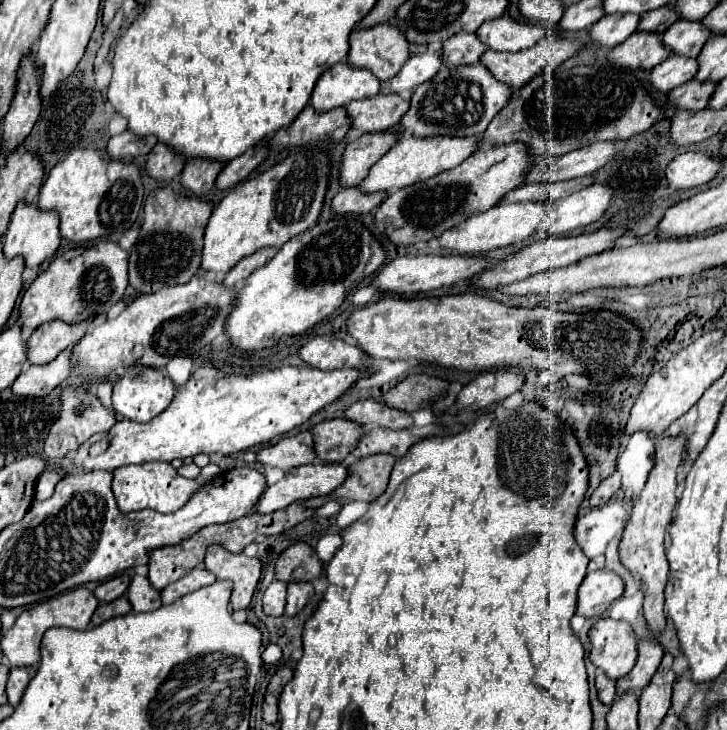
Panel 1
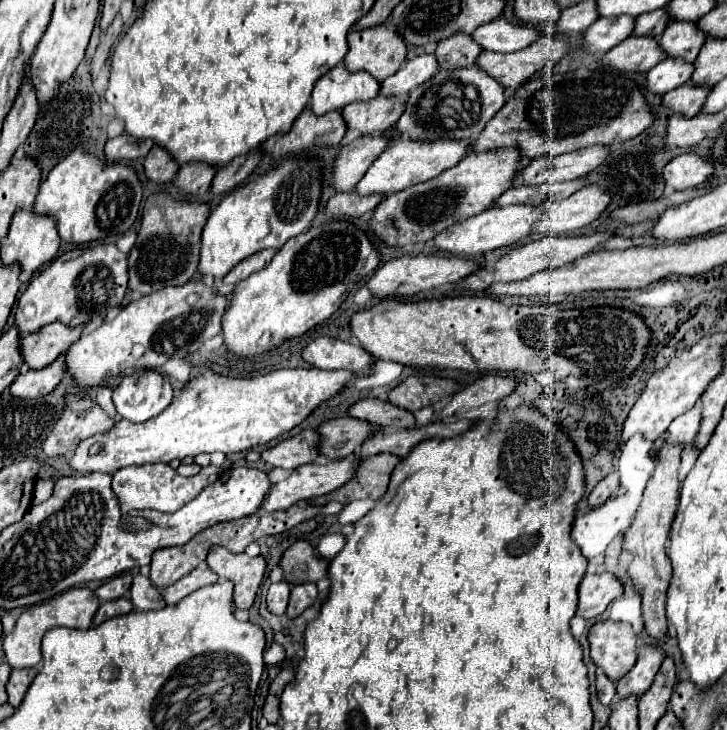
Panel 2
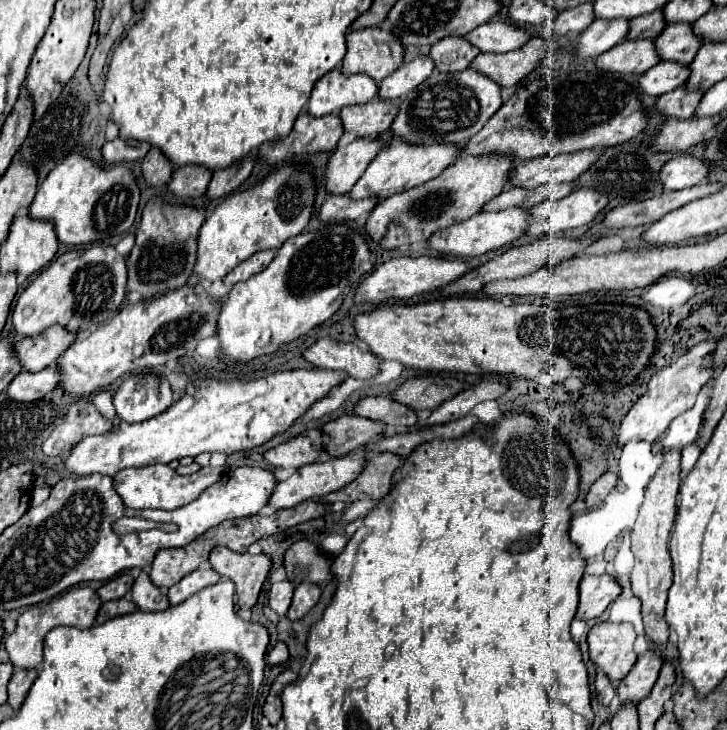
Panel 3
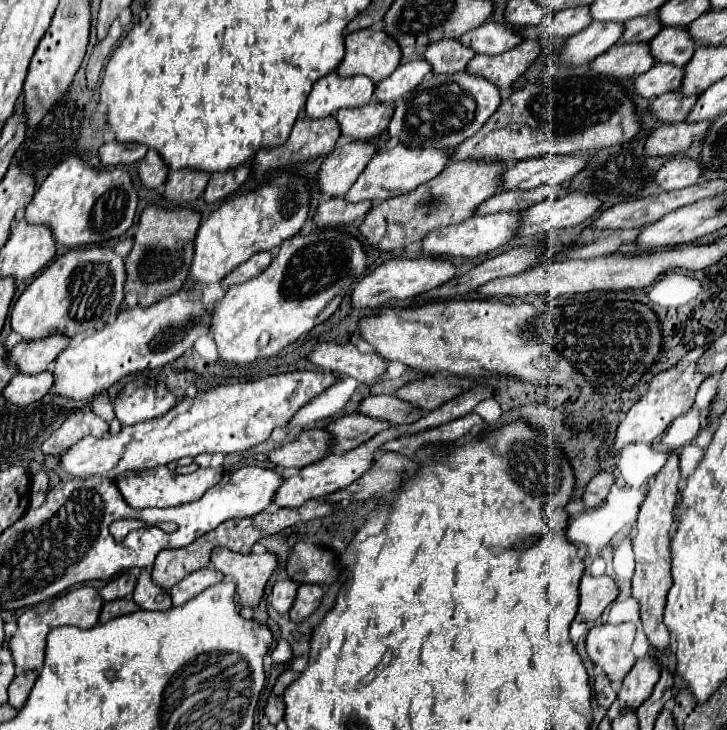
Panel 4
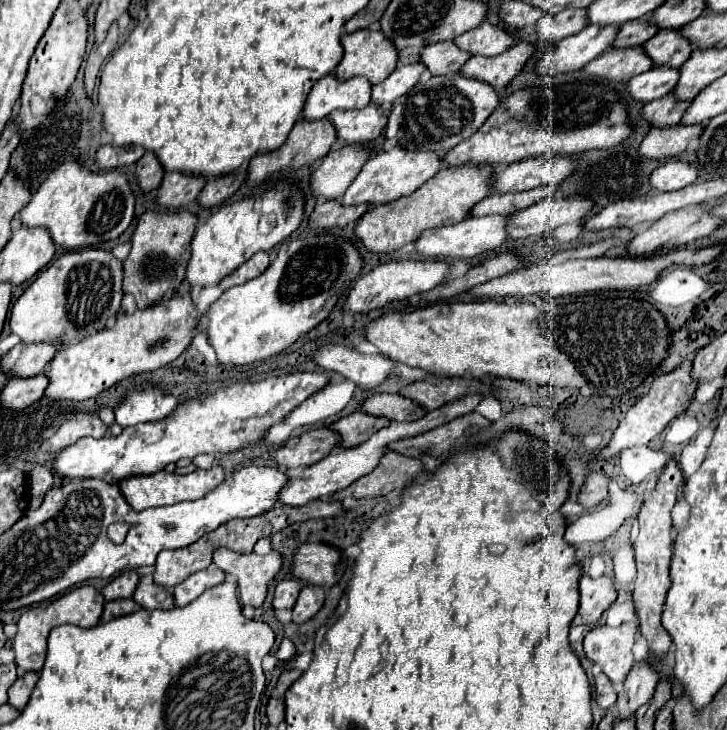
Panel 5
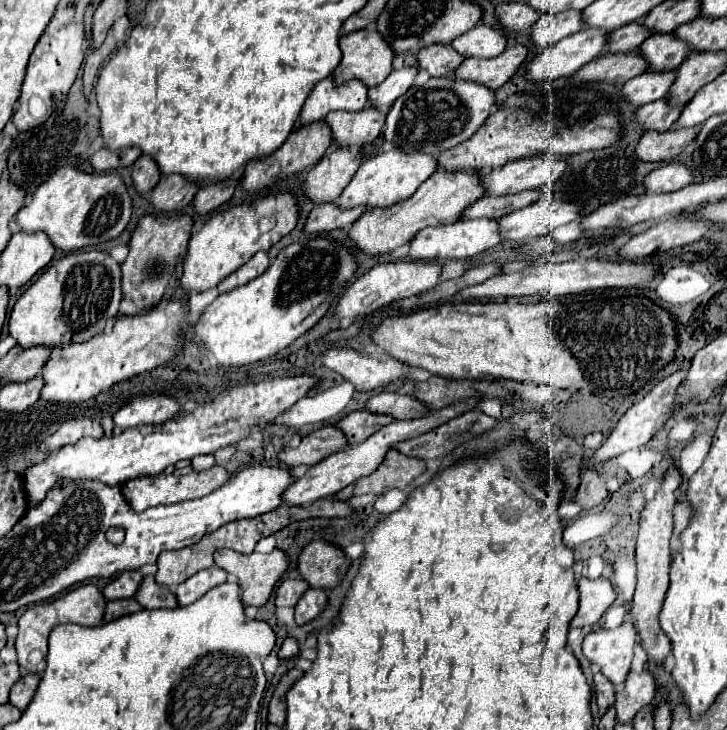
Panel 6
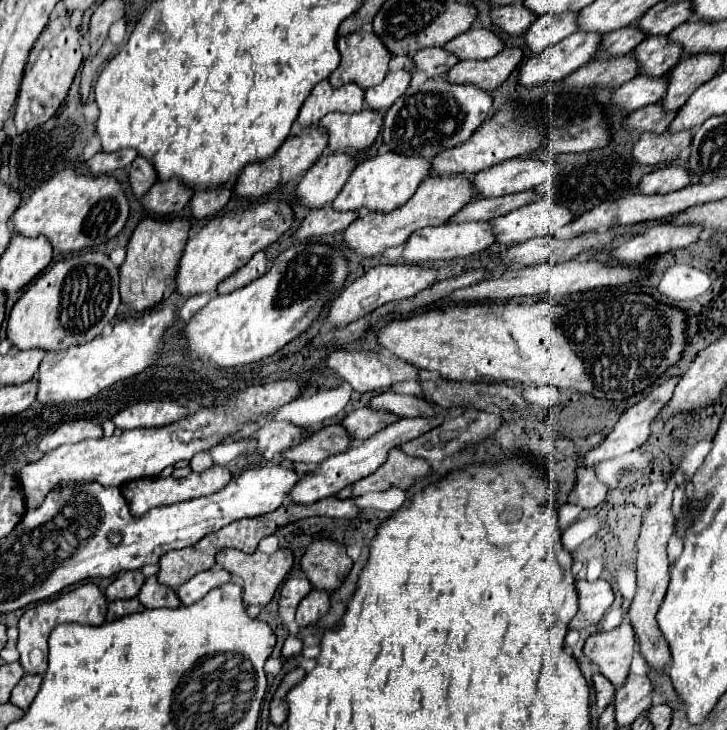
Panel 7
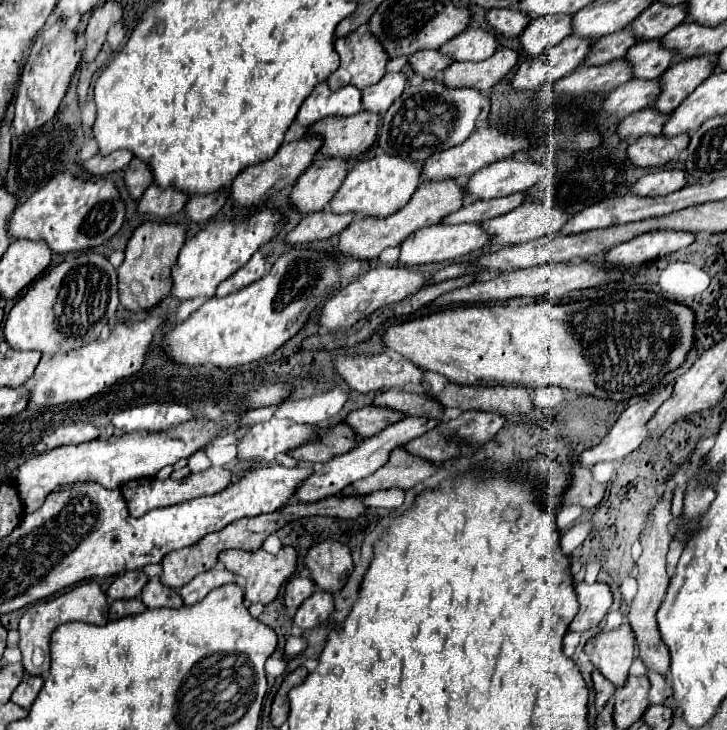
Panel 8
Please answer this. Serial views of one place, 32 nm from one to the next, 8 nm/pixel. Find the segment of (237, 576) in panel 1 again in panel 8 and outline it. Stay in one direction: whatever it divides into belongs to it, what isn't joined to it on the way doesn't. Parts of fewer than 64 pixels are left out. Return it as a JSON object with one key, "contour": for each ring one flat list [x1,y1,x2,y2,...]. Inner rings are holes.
{"contour":[[284,546,280,548,276,554,264,552,264,550,256,550,256,552,246,552,246,550,224,550,220,552,218,560,232,570,234,574,246,578,246,590,244,590,244,598,248,602,264,602,270,604,272,600,276,600,280,588,292,578,292,574,296,572,296,564,298,564,298,550,294,546]]}

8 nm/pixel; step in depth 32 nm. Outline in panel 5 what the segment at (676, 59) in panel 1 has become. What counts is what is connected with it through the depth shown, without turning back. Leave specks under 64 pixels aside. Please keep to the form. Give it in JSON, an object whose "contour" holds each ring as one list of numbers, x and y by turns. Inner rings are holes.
{"contour":[[652,68,640,76,634,76,626,84,626,92,636,102,652,102,652,100,658,100,658,98,666,96,668,92,672,92,672,88,676,86,676,80,678,80,678,70]]}

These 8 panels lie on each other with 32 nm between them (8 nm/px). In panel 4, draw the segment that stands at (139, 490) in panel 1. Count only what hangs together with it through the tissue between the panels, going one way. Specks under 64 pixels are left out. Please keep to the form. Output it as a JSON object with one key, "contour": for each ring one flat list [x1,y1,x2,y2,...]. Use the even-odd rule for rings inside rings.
{"contour":[[156,468,156,472,136,472,132,476,120,476,120,480,116,480,116,486,120,490,120,494,124,496,124,500,136,508,136,510,142,510,142,508,152,508,152,506,178,506,178,504,184,504,184,502,192,502,192,500,198,500,200,496,204,496,206,490,210,490,212,486,216,486,216,482,220,482,220,474,224,474,224,470,220,468,200,468,192,474,186,474,186,476,178,476,174,472,170,472,168,468]]}

